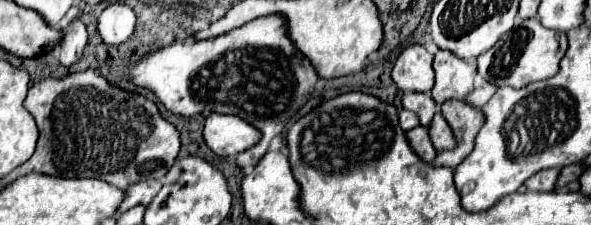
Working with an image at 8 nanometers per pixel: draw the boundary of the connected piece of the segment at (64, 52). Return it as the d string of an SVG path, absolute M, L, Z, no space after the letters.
M74 19L64 29L64 37L60 39L60 45L58 45L60 63L66 65L66 67L70 67L72 63L76 63L82 57L82 51L84 51L86 41L88 41L86 25L82 23L82 19Z

